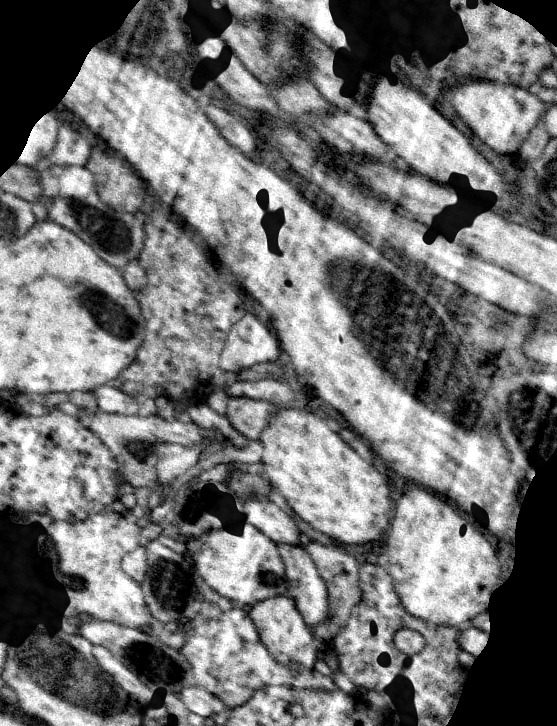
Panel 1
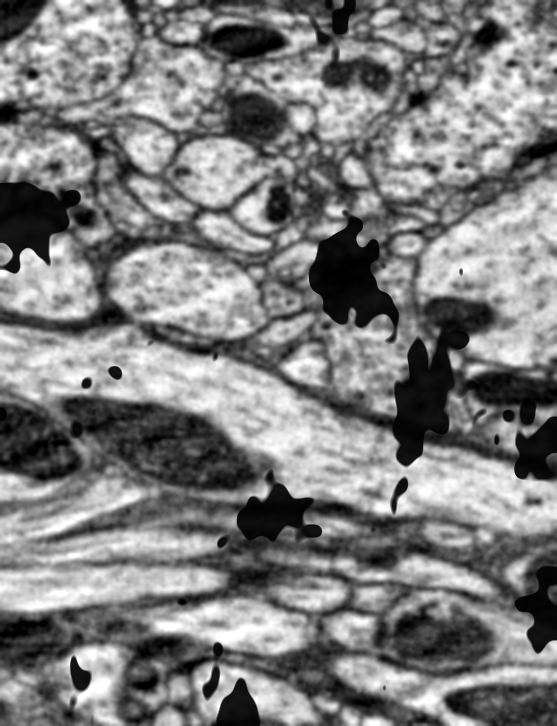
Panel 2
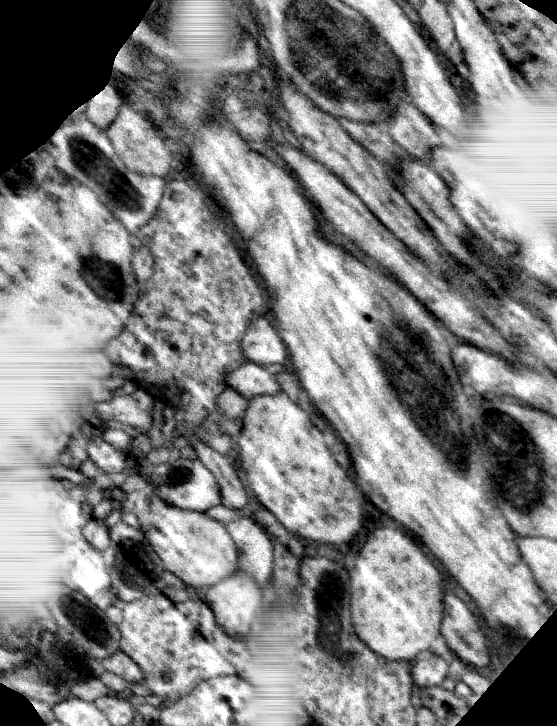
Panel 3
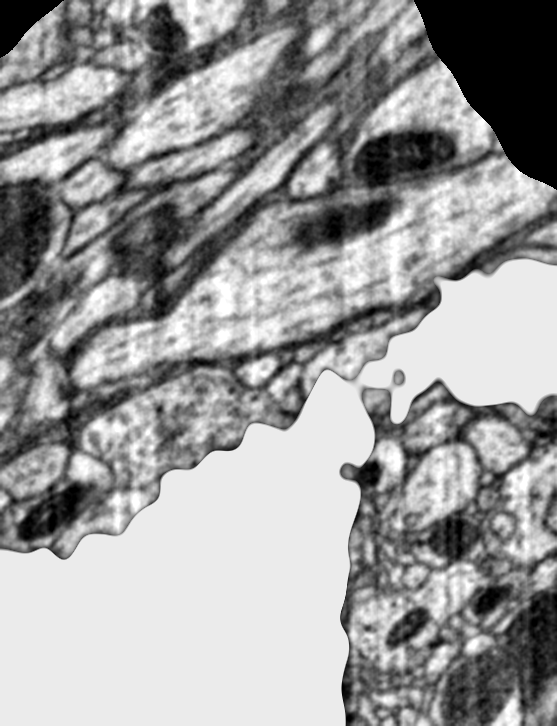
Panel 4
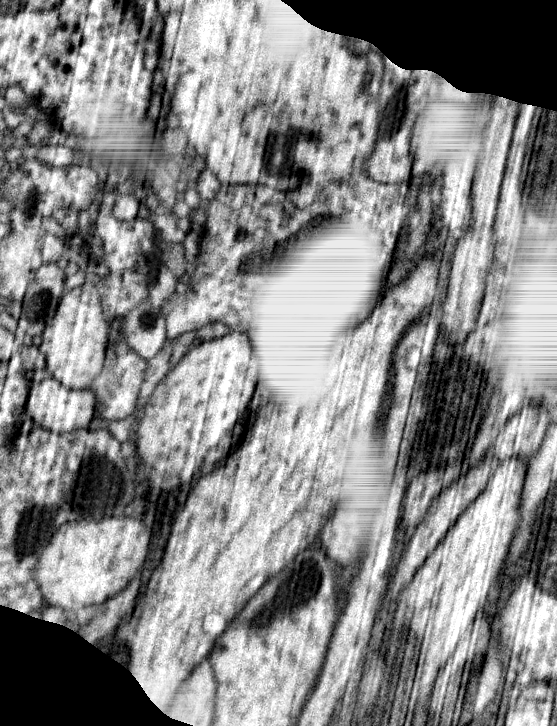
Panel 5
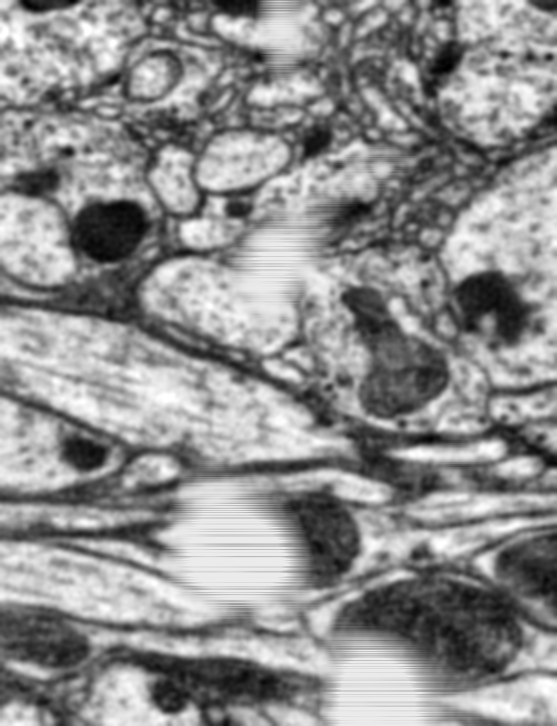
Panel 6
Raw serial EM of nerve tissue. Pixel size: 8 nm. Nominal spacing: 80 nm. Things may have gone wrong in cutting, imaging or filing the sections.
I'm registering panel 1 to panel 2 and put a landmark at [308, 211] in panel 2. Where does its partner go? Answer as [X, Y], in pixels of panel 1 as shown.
[175, 478]

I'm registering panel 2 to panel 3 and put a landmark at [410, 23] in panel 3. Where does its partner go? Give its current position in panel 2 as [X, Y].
[402, 706]

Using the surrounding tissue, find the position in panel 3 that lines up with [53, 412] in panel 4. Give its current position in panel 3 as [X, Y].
[194, 149]

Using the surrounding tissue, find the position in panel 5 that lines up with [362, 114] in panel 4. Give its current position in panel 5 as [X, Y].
[338, 619]

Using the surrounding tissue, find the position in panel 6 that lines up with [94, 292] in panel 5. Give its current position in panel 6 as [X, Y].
[287, 166]

